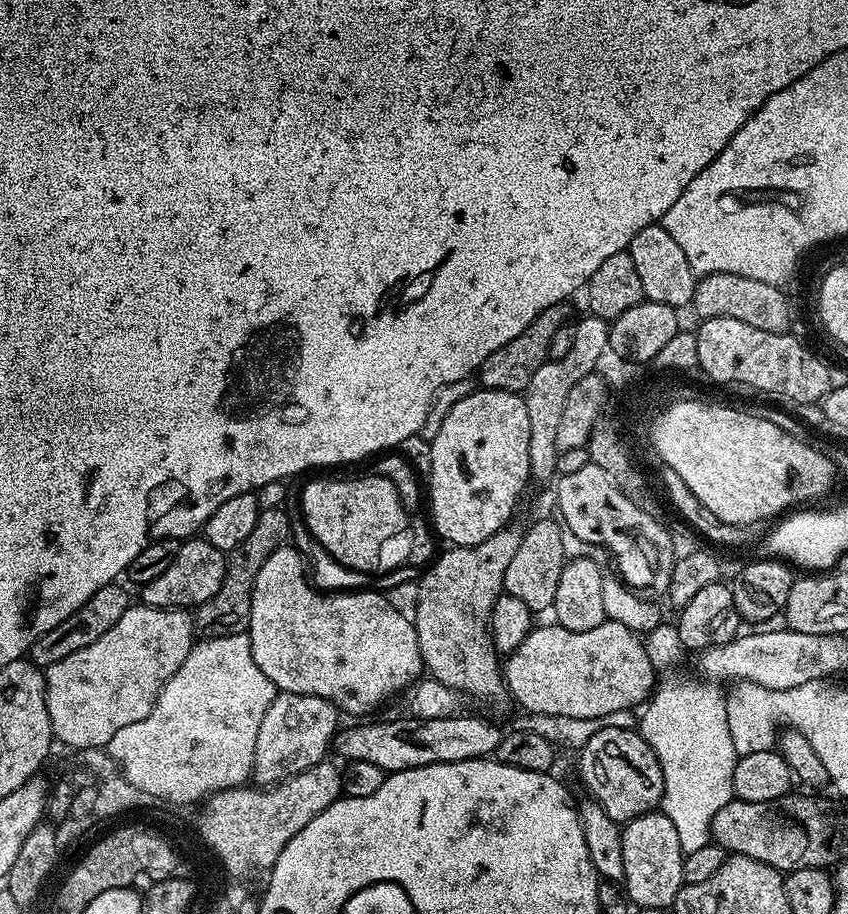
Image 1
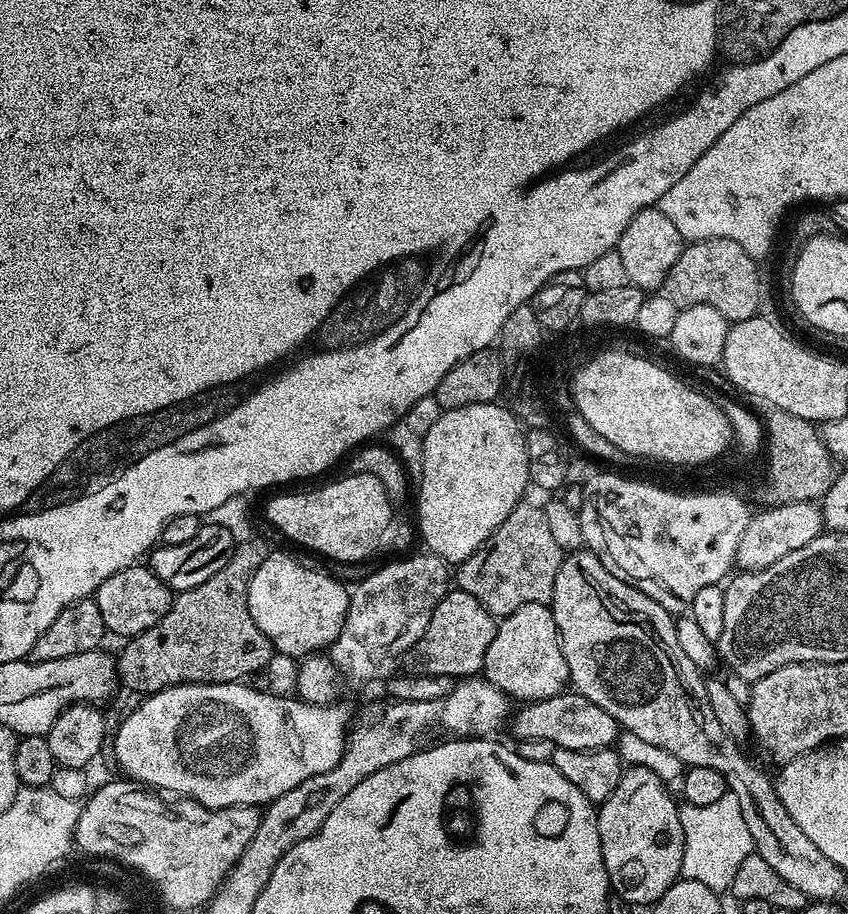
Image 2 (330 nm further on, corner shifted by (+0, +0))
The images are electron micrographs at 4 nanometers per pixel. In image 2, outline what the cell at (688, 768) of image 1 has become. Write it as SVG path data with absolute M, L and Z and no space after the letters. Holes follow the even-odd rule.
M728 792L711 806L685 803L680 808L680 817L684 831L681 877L702 882L702 886L710 886L710 890L717 894L727 893L734 882L734 874L738 874L738 866L742 866L742 862L754 852L750 829L746 827L746 818L742 818L738 798Z

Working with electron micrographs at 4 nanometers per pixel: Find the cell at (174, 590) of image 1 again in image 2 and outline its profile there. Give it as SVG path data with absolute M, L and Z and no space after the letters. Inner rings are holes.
M144 562L129 563L127 568L118 570L118 574L106 576L102 586L94 594L98 610L102 613L105 629L116 636L131 638L150 630L166 610L170 610L174 593L172 589L154 574L151 567Z

